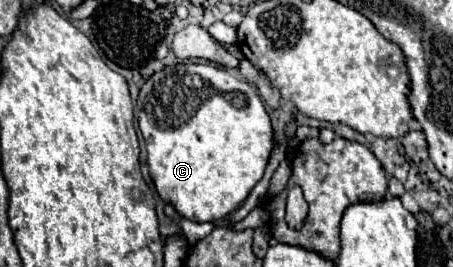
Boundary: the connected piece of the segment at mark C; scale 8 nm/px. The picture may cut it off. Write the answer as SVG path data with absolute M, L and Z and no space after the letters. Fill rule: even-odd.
M176 64L148 78L138 96L138 128L146 142L148 170L156 192L192 222L212 222L234 212L264 176L272 152L272 124L258 88L228 68L212 64Z

